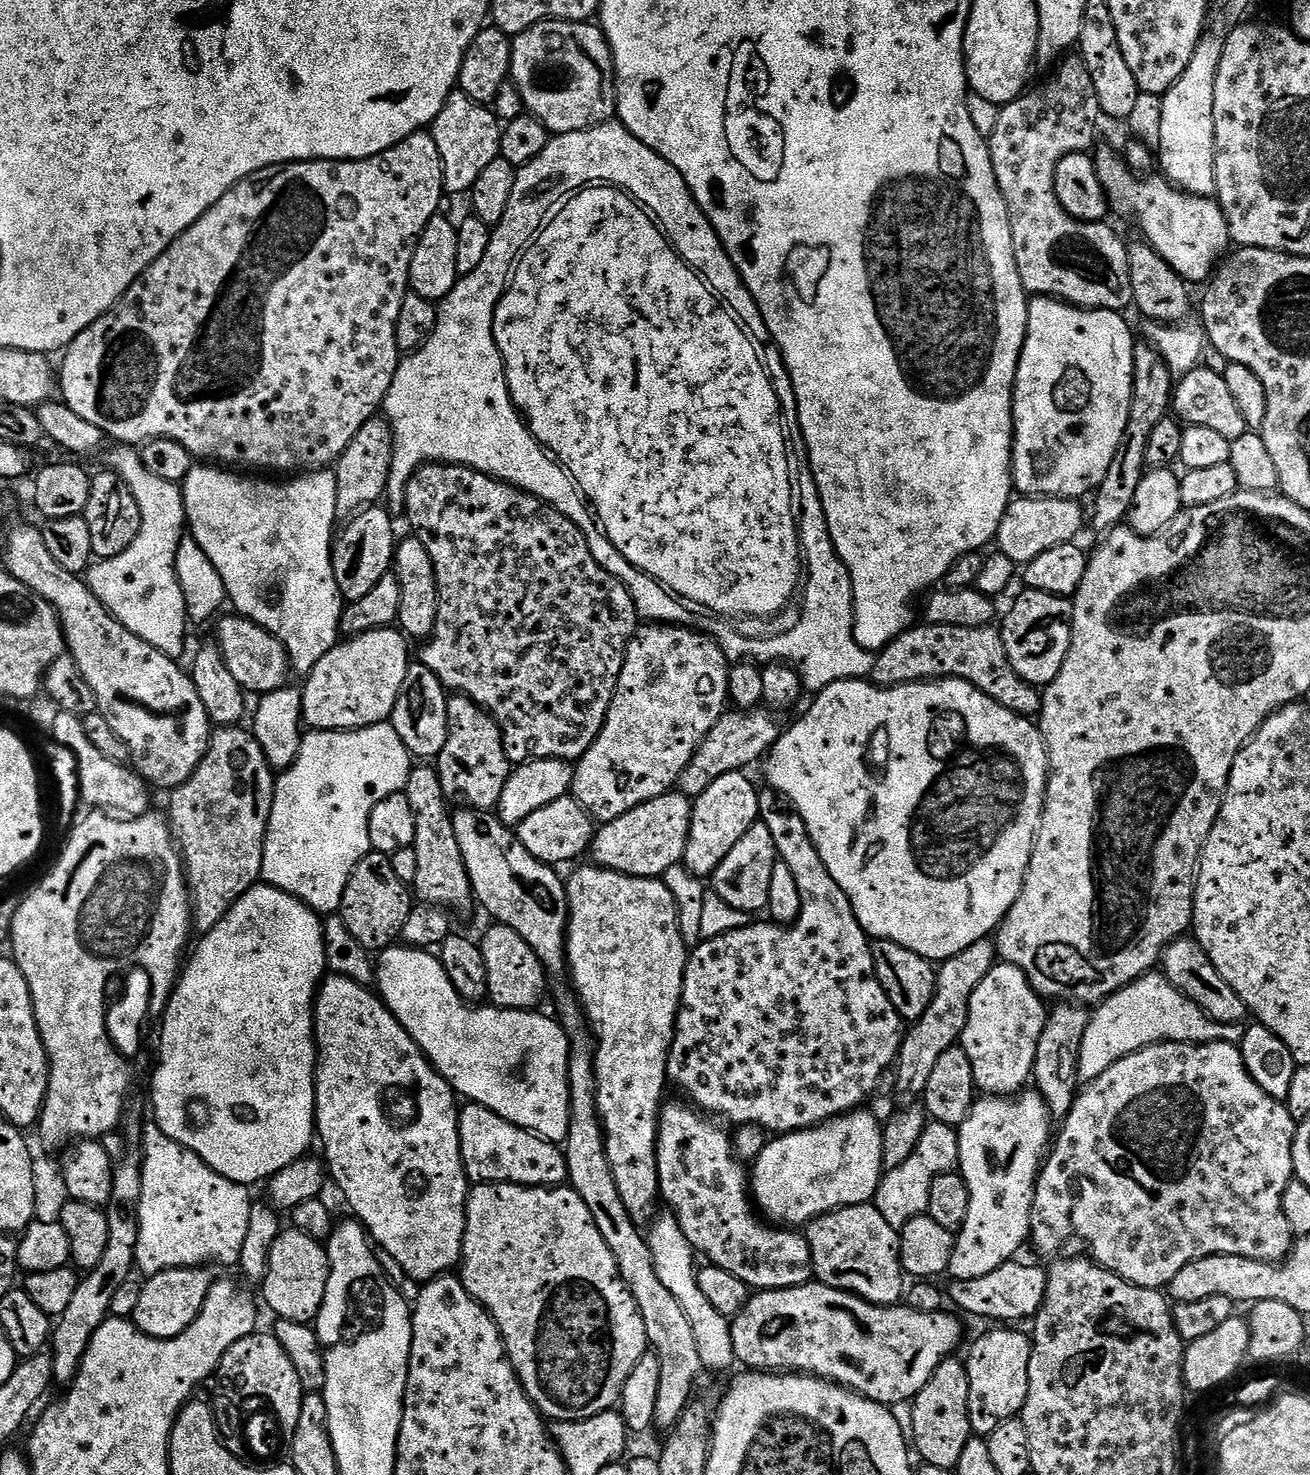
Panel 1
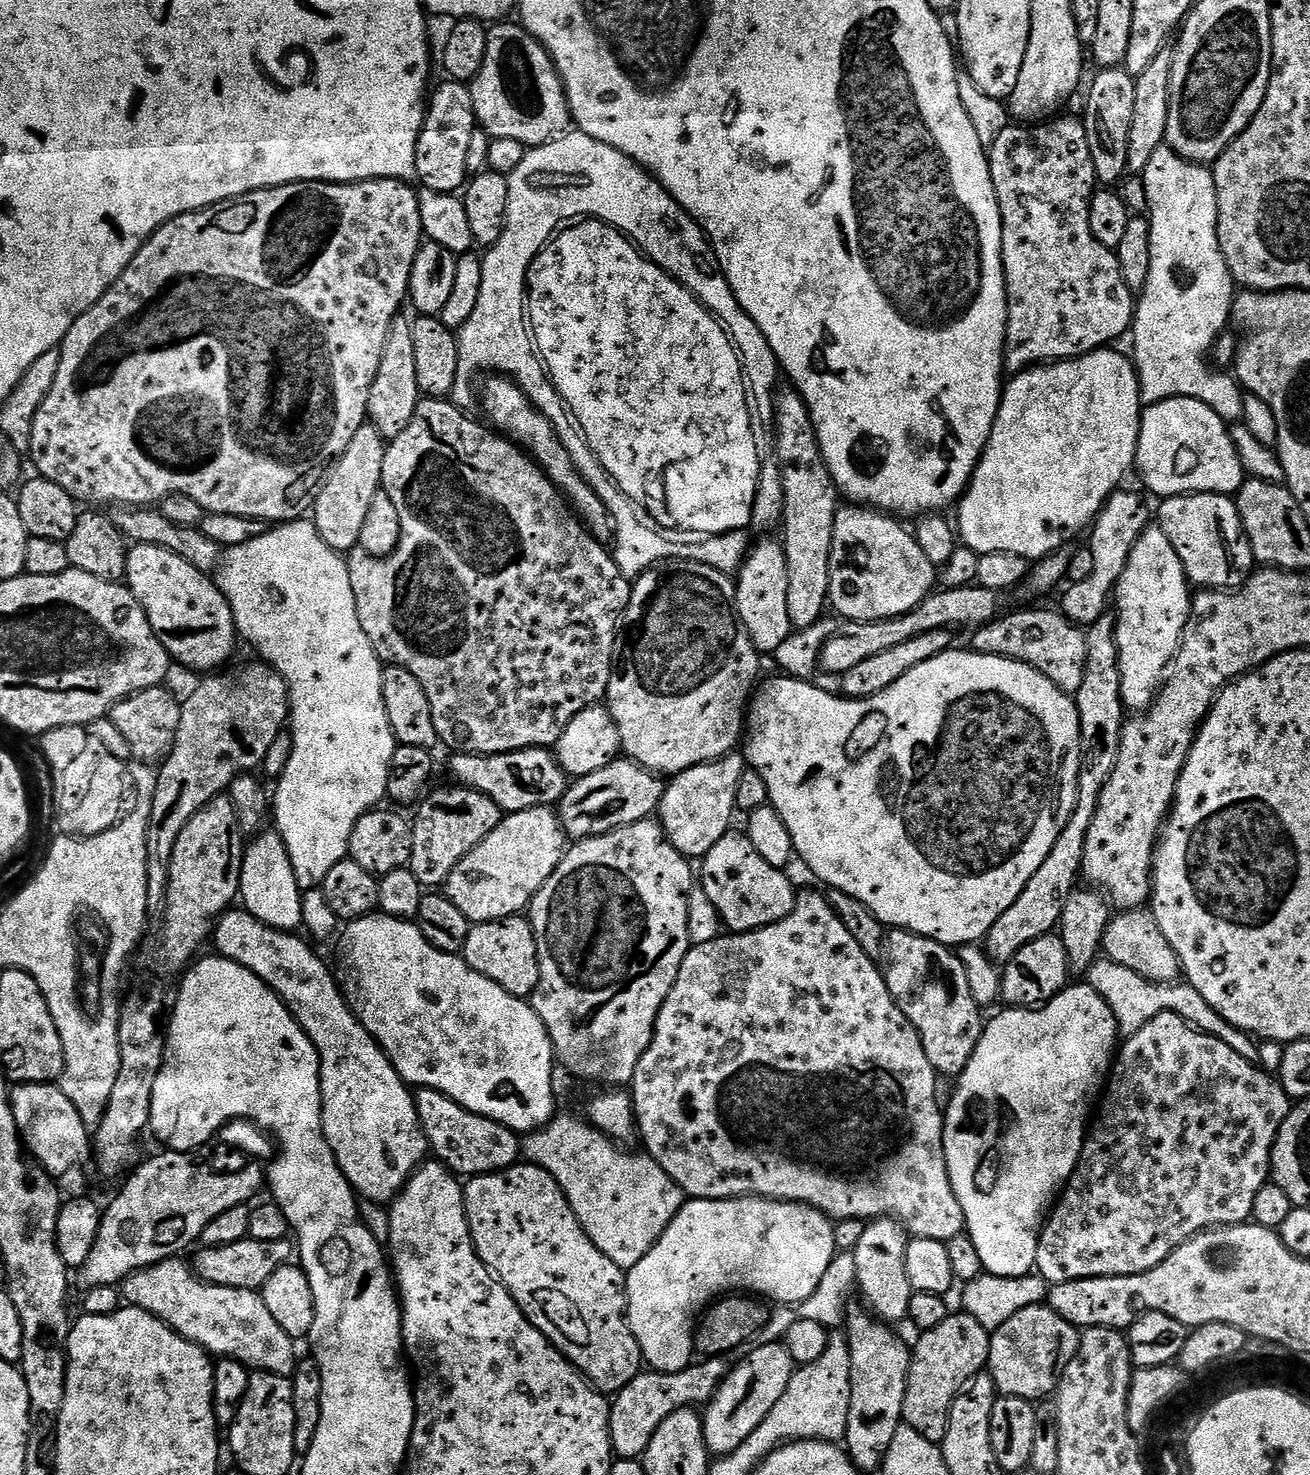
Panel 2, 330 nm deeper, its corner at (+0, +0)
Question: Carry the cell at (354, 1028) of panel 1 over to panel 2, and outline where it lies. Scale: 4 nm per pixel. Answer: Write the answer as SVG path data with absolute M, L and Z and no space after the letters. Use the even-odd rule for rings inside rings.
M243 910L225 912L214 925L215 951L225 960L233 960L246 966L246 970L250 970L263 984L267 984L292 1011L292 1016L300 1023L302 1031L308 1035L310 1042L320 1053L320 1097L324 1137L326 1142L330 1142L330 1150L342 1174L364 1200L391 1205L413 1172L425 1163L430 1152L428 1139L418 1118L413 1089L404 1083L398 1070L394 1070L388 1056L380 1049L380 1044L352 1013L352 1007L345 1000L333 969L331 972L324 965L323 958L311 948L313 945L303 935L296 935L300 934L281 932L278 928L266 926Z

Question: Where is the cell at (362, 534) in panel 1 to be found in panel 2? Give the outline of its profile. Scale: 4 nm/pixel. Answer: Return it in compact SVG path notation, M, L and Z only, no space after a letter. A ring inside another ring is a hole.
M365 422L350 438L350 446L340 455L331 472L328 473L314 509L314 523L322 542L334 551L347 554L359 545L362 526L370 515L370 505L382 491L382 462L386 441L370 422Z

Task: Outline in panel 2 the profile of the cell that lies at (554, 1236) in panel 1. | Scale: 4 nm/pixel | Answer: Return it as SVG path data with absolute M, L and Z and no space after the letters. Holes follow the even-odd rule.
M520 1162L503 1172L473 1176L463 1189L472 1241L488 1271L503 1284L529 1322L584 1375L593 1388L605 1394L621 1392L642 1371L640 1347L626 1315L626 1272L590 1242L558 1182L554 1182L549 1172L538 1165Z

